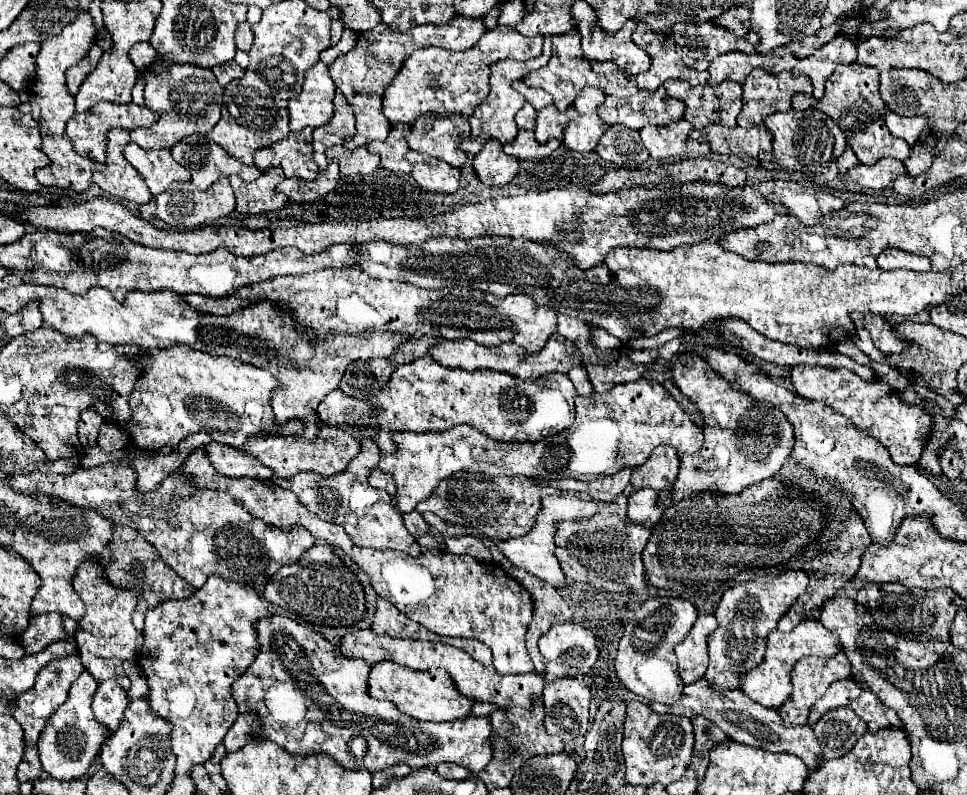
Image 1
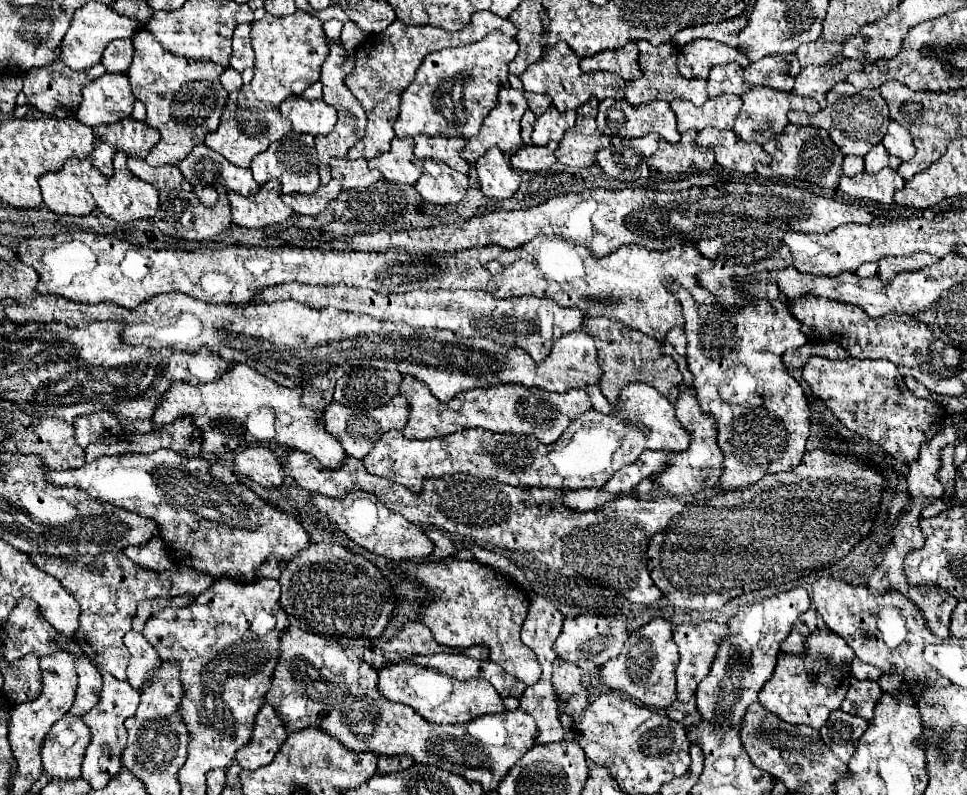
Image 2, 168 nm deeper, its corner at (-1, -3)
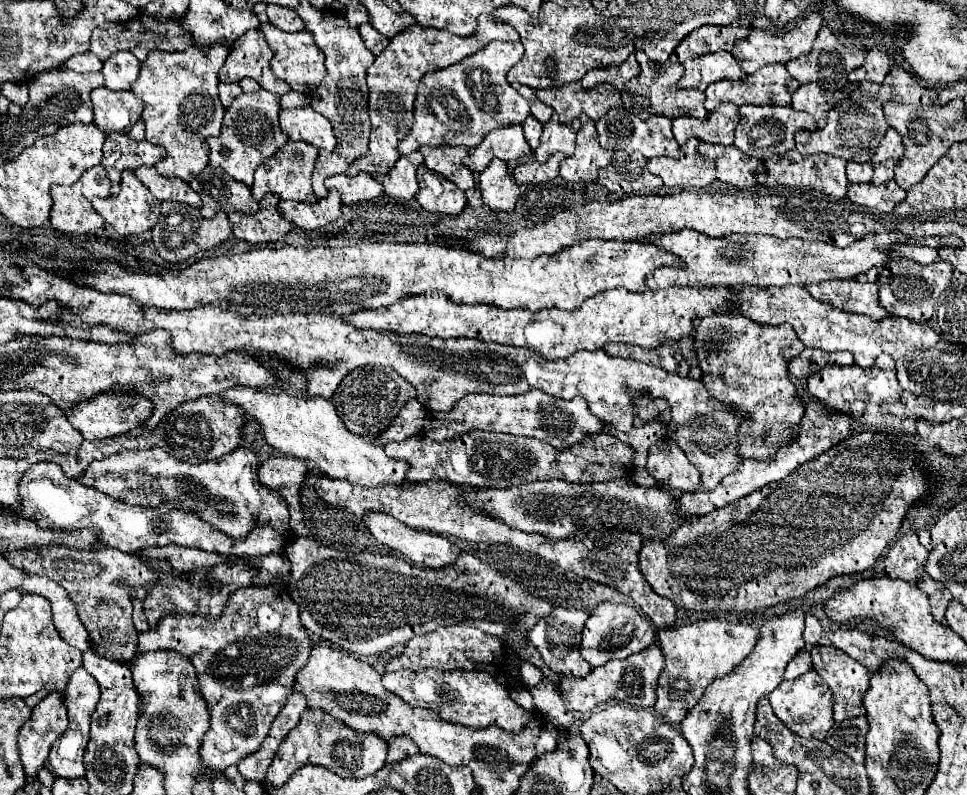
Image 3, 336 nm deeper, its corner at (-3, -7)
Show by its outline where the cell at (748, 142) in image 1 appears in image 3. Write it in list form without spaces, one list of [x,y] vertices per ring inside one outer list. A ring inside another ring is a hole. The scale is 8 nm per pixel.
[[[700,143],[698,145],[700,155],[706,155],[716,163],[718,179],[724,183],[732,183],[738,187],[746,185],[746,179],[750,175],[762,173],[766,167],[760,159],[748,157],[734,145],[712,145],[712,143]]]

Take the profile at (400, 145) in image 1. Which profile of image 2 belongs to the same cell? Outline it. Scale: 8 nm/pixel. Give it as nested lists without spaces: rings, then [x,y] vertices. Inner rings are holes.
[[[394,139],[392,149],[368,161],[372,169],[380,169],[384,179],[400,185],[414,185],[422,171],[416,167],[414,157],[414,141],[412,139]]]

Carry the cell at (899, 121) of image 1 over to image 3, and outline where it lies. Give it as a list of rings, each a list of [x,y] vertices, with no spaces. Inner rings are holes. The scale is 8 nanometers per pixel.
[[[888,129],[876,155],[872,157],[872,163],[882,163],[886,159],[894,159],[894,161],[900,161],[900,157],[904,157],[904,145],[902,145],[902,139],[900,135],[894,131],[894,129]]]

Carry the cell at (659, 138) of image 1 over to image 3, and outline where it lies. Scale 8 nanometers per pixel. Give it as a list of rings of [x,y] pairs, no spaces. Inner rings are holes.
[[[690,139],[680,147],[680,157],[652,157],[648,171],[658,175],[664,185],[676,189],[702,189],[716,179],[716,167],[698,153],[698,139]]]

